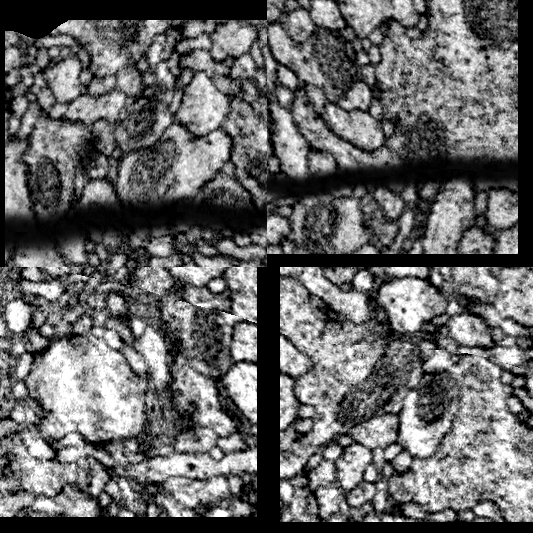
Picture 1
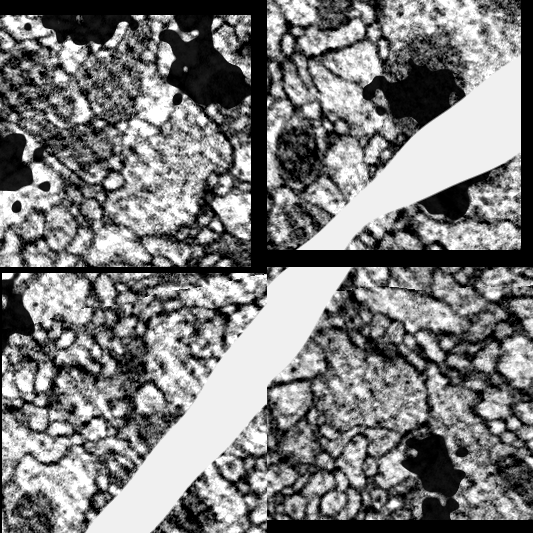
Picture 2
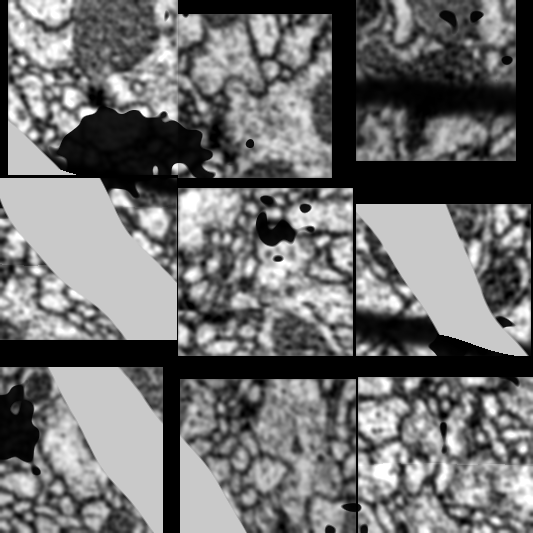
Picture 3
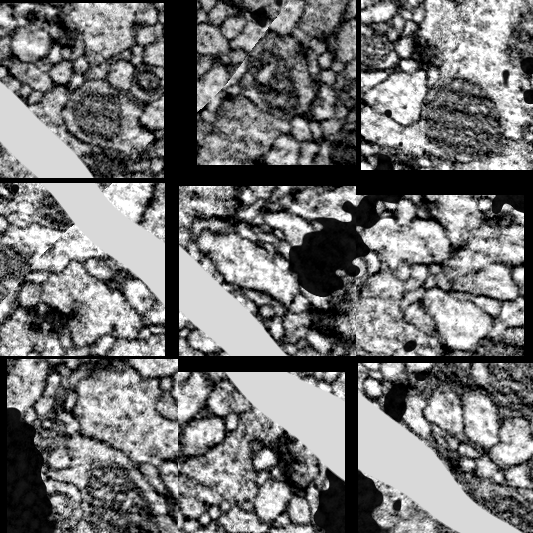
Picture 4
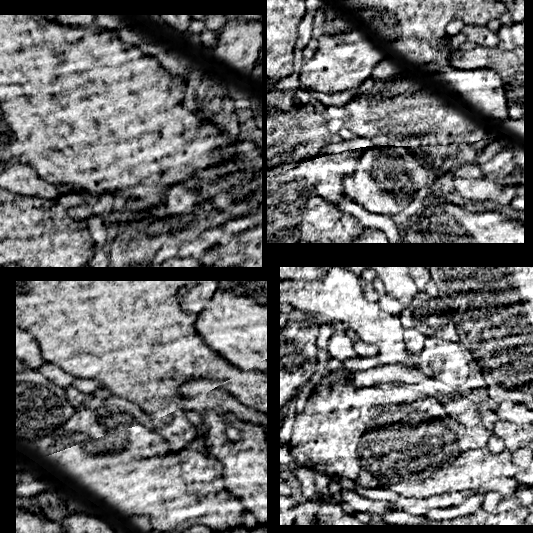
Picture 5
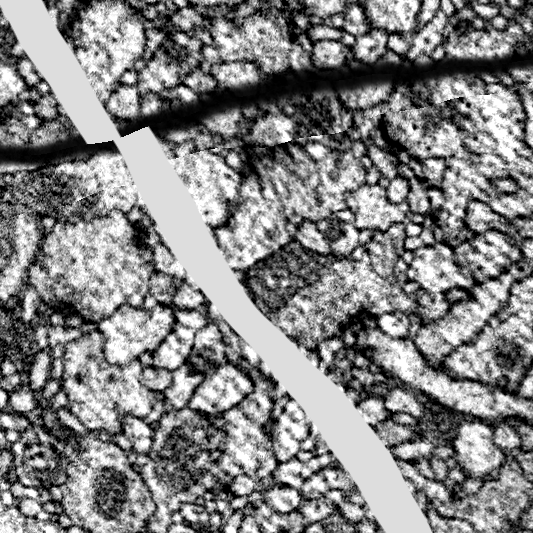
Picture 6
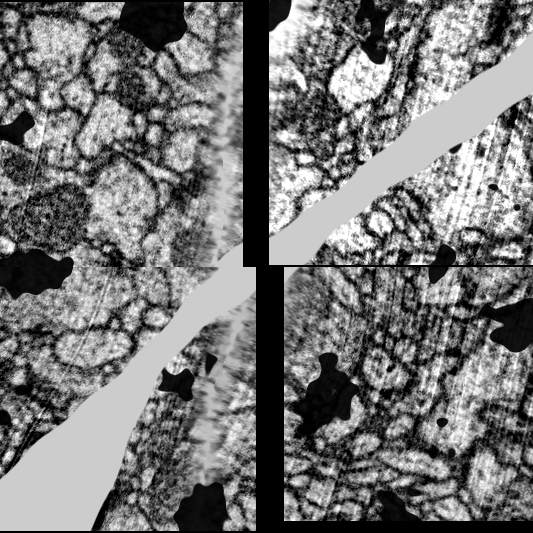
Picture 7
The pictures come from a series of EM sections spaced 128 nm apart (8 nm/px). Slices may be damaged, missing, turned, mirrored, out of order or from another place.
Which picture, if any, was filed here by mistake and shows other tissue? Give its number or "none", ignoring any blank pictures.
5

